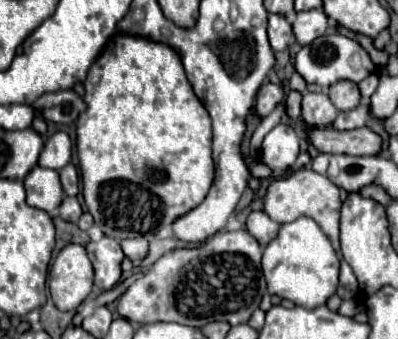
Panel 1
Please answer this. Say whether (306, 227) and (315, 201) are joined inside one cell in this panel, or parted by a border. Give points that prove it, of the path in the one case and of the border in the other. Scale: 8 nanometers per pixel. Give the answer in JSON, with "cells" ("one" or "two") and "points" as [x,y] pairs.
{"cells":"two","points":[[280,225],[293,222],[293,220],[297,220],[301,216],[313,218],[321,226],[323,232],[327,234],[339,256]]}

